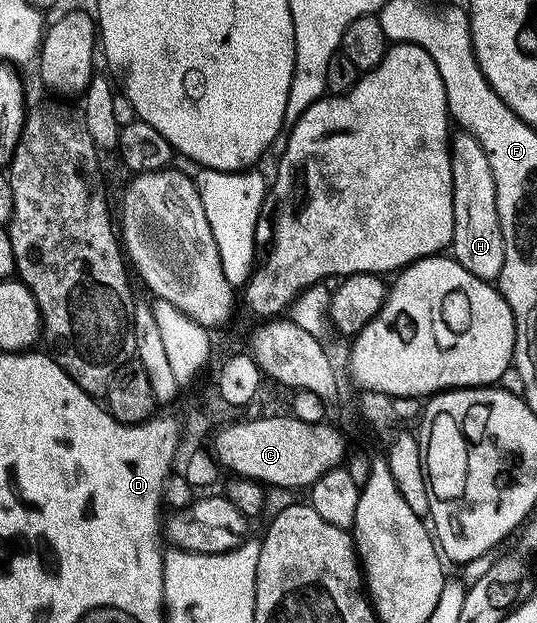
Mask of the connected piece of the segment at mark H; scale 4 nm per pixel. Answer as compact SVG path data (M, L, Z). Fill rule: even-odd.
M464 131L458 134L451 141L451 171L455 191L455 239L451 246L451 257L481 281L497 283L500 282L503 263L507 259L507 243L503 239L497 206L495 175L491 171L489 153L483 151L479 139Z

